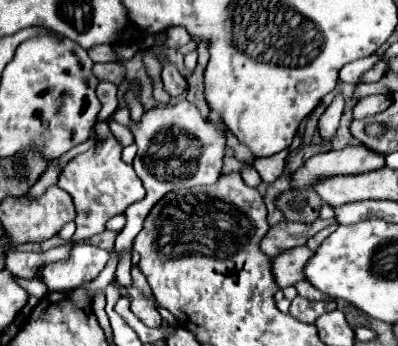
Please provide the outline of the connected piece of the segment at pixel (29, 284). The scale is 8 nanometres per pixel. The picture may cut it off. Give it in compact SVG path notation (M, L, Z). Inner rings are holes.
M16 279L18 281L18 285L20 287L24 287L26 291L28 291L28 295L34 295L34 297L44 297L46 293L48 293L48 289L46 289L46 285L42 283L42 281L38 281L38 279L30 279L30 281L22 281L22 279Z

